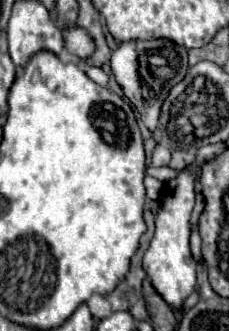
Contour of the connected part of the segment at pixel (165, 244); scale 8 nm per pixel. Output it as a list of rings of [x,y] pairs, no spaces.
[[[182,169],[176,179],[166,183],[162,199],[160,199],[160,213],[156,215],[156,233],[154,239],[144,253],[144,271],[158,291],[158,295],[174,309],[182,309],[186,297],[196,291],[196,261],[192,259],[188,237],[190,237],[190,213],[194,209],[194,185],[198,173],[192,169]]]

